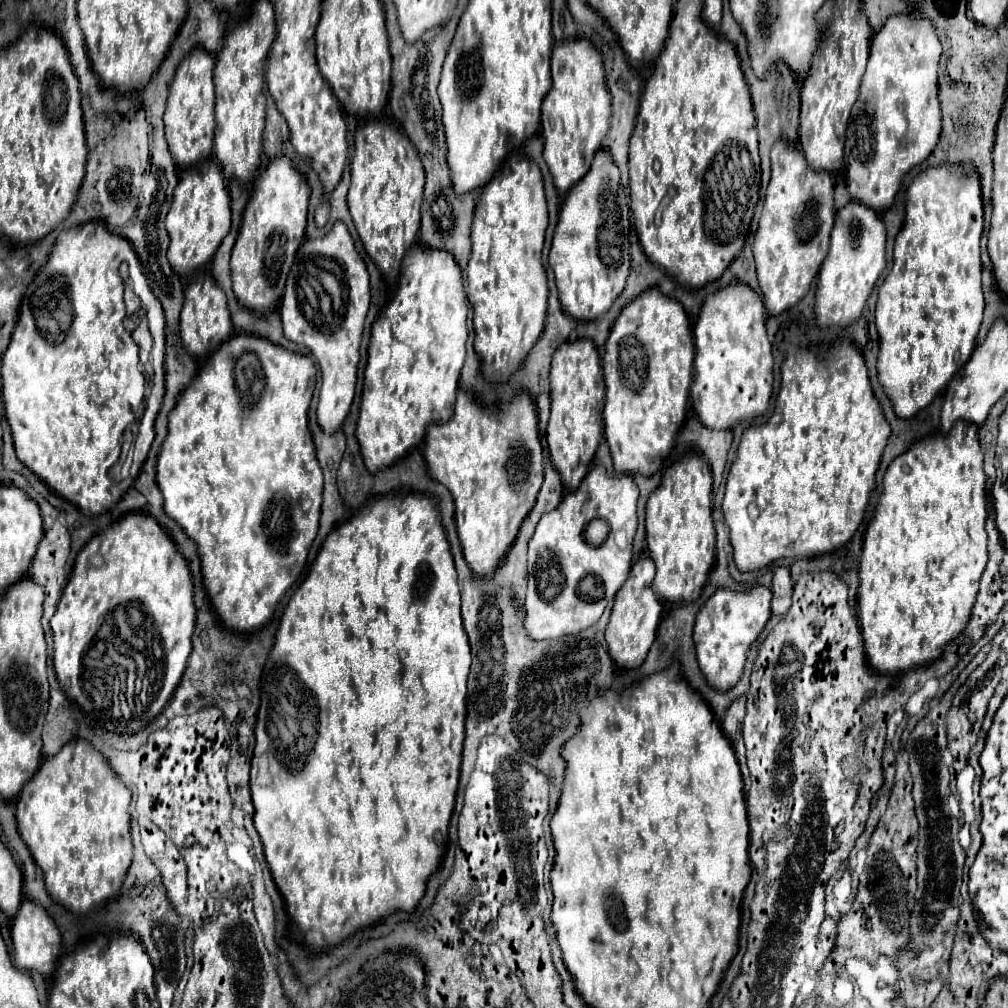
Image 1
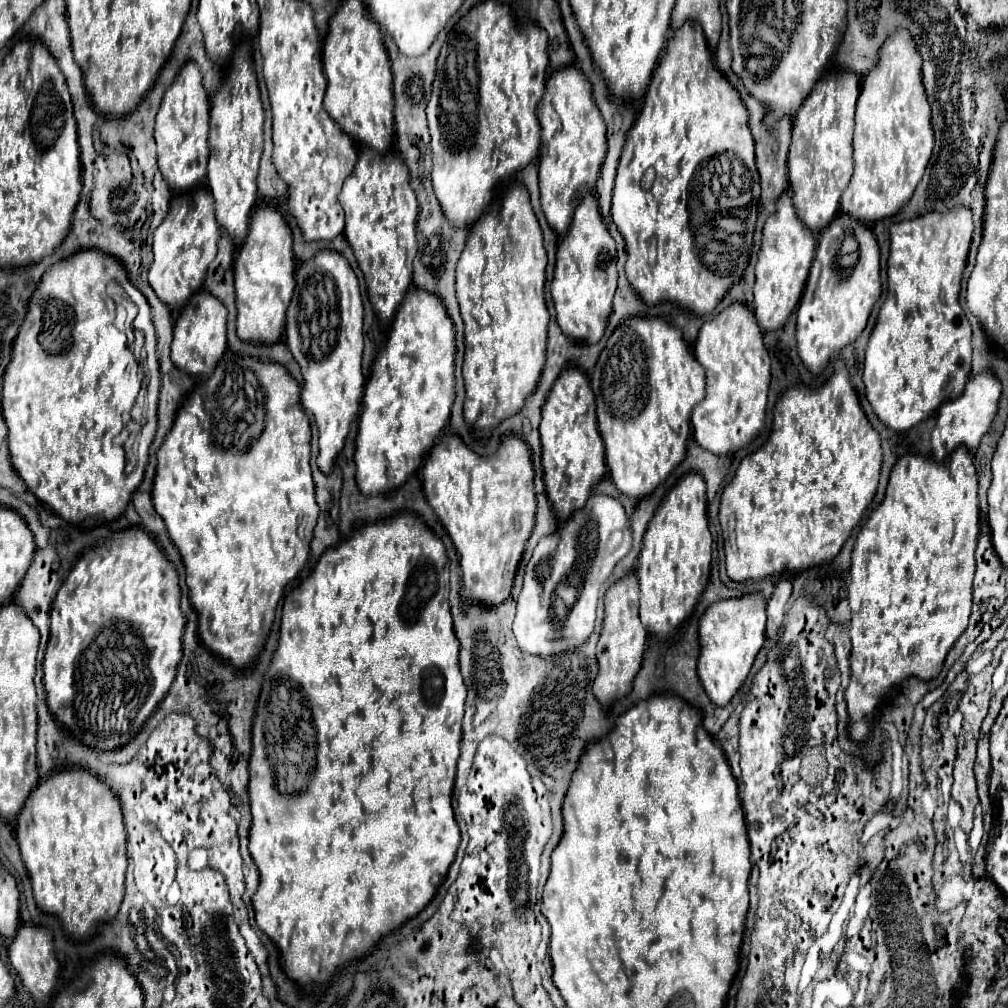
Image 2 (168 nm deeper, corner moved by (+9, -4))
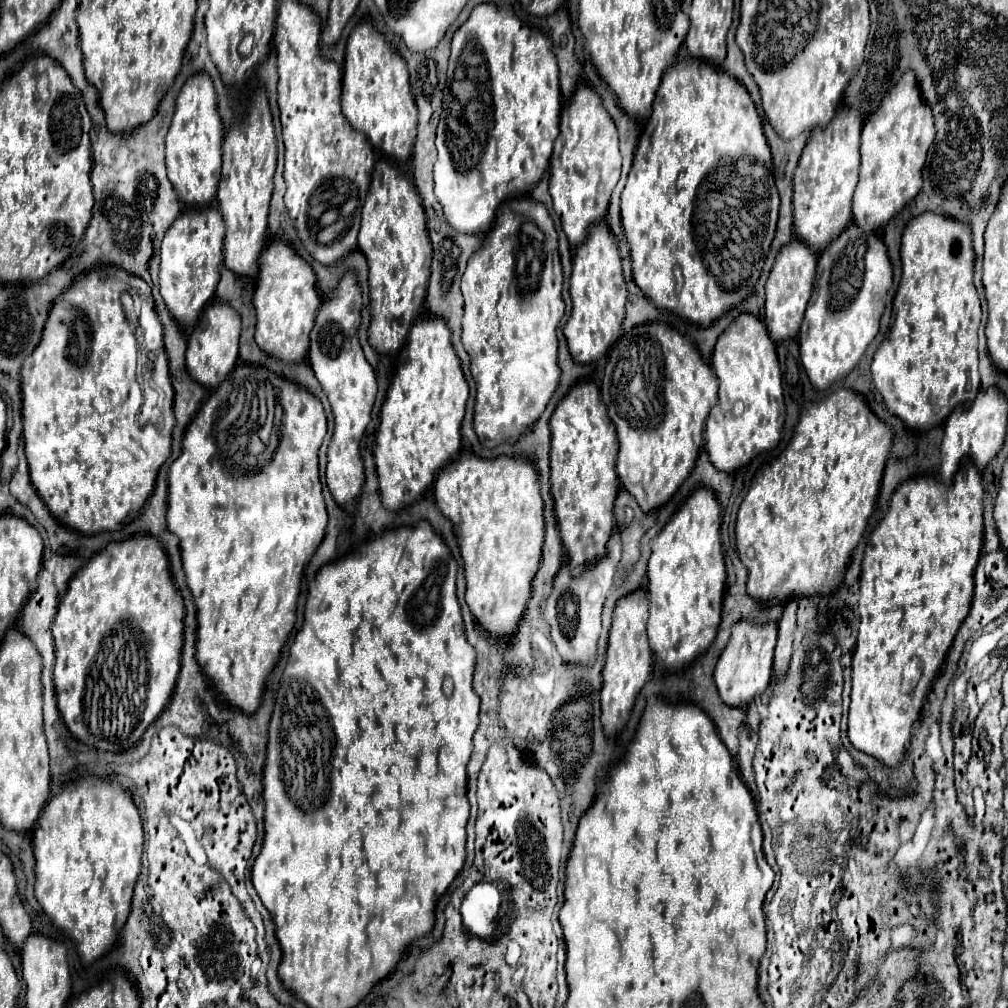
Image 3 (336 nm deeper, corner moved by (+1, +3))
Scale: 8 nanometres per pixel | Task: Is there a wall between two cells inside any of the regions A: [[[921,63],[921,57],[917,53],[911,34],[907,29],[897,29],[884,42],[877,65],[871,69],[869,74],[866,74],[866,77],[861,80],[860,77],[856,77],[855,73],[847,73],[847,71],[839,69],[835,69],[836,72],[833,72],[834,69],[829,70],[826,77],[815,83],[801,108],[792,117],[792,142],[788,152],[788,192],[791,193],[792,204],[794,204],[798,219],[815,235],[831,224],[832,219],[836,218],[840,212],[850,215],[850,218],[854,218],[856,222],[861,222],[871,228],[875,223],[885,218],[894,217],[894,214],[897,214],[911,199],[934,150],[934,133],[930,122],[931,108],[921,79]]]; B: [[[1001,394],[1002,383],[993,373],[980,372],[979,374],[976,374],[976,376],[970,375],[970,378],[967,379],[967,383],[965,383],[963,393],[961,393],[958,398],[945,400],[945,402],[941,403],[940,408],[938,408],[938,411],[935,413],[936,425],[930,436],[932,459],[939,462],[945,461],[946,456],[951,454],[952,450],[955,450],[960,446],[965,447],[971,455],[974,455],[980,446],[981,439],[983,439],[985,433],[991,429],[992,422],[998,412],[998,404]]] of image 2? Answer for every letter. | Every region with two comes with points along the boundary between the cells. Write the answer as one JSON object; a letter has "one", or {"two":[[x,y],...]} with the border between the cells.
{"A":{"two":[[861,80],[859,82],[859,91],[853,116],[853,171],[839,199],[840,211]]},"B":"one"}

